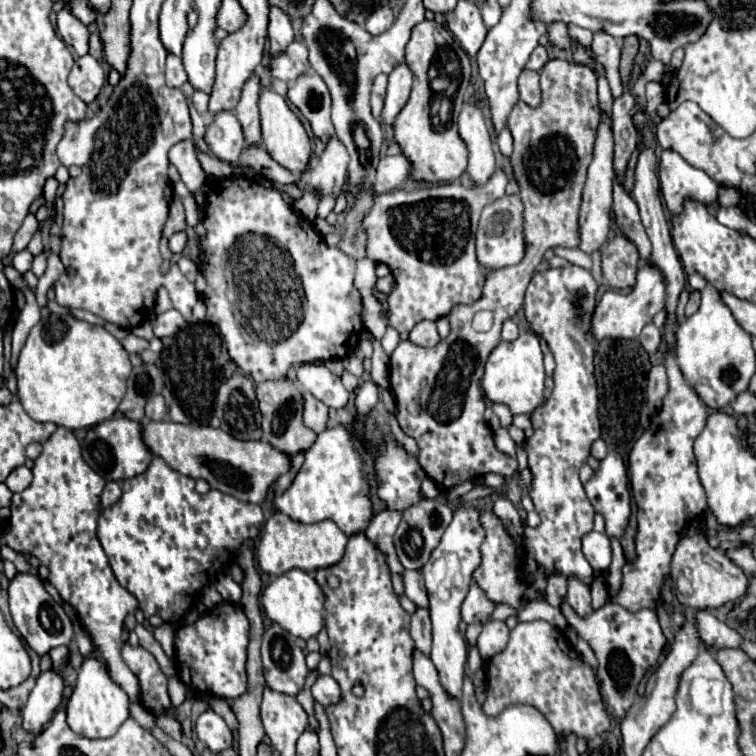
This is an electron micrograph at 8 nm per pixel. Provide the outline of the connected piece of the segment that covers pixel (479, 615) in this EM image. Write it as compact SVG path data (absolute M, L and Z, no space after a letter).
M471 584L467 598L461 604L461 620L465 624L473 624L473 622L487 622L489 614L493 612L491 600L487 600L487 596L483 596L483 592L479 592L477 584Z

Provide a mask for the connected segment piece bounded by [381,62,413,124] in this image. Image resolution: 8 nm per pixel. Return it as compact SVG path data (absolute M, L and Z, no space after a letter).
M401 62L399 66L395 66L389 72L387 96L385 96L385 106L383 106L383 114L381 114L383 122L387 122L387 124L395 122L395 116L399 114L403 104L407 104L411 84L413 84L413 72L409 70L409 66L405 62Z

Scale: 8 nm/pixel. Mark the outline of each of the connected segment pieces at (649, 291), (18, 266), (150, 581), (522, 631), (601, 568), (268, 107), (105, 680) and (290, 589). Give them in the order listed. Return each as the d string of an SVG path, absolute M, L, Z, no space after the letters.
M643 264L637 270L637 284L629 294L619 294L613 290L603 294L595 308L591 332L597 342L601 338L637 338L643 326L649 324L659 310L663 310L663 276L653 264Z
M21 250L21 252L17 252L15 256L13 256L13 266L15 266L15 270L17 272L27 272L27 270L31 270L31 260L33 260L33 256L27 252L27 250Z
M153 456L149 468L143 474L121 482L121 490L123 494L119 502L101 510L97 538L119 584L137 598L139 608L145 614L155 614L165 622L177 622L199 598L199 592L211 582L209 578L213 578L213 570L221 568L221 564L227 564L245 540L257 538L263 524L263 510L259 504L235 500L233 496L219 490L199 494L195 490L193 478L171 470L159 456Z
M545 620L523 622L523 624L517 624L509 632L507 646L499 654L495 654L487 664L487 686L489 686L487 700L481 706L481 710L487 716L499 716L507 706L513 706L513 704L527 704L527 706L537 708L547 718L547 722L553 726L557 738L561 738L561 736L567 738L569 734L575 734L577 738L591 740L591 738L607 732L611 726L611 720L603 708L603 700L599 694L599 686L595 680L593 668L589 664L585 664L575 650L571 652L565 634Z
M591 530L581 538L581 542L583 542L583 554L587 562L591 564L593 572L605 574L611 564L611 544L609 544L607 534Z
M263 90L261 98L259 98L259 110L261 110L261 130L263 130L265 150L271 154L271 158L275 162L285 166L287 170L291 170L295 174L305 172L309 156L311 156L311 142L309 142L309 136L307 136L303 124L299 122L299 118L289 110L285 98L281 98L273 90Z
M85 658L79 672L77 682L73 686L73 694L67 702L67 724L69 728L83 738L109 738L117 732L123 720L129 718L129 698L127 694L111 680L105 664L97 658Z
M289 570L283 576L277 576L261 596L263 610L269 620L279 624L283 630L287 630L293 636L299 636L303 640L317 636L323 628L323 592L319 584L315 584L315 578L311 578L303 570Z

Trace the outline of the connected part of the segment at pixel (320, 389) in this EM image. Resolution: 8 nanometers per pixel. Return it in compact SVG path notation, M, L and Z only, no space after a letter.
M303 364L297 368L297 382L301 390L311 392L329 408L343 408L349 402L349 392L333 372L323 364Z

